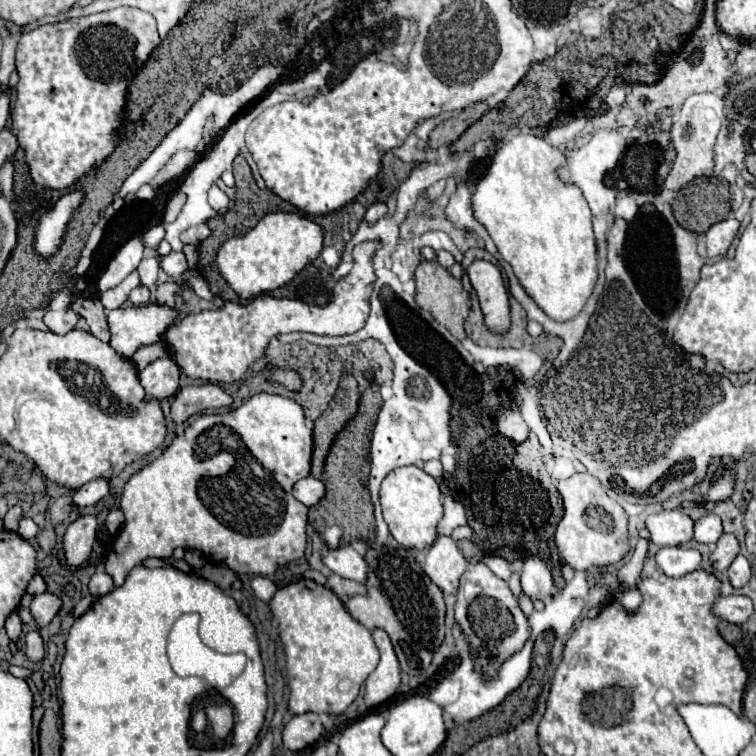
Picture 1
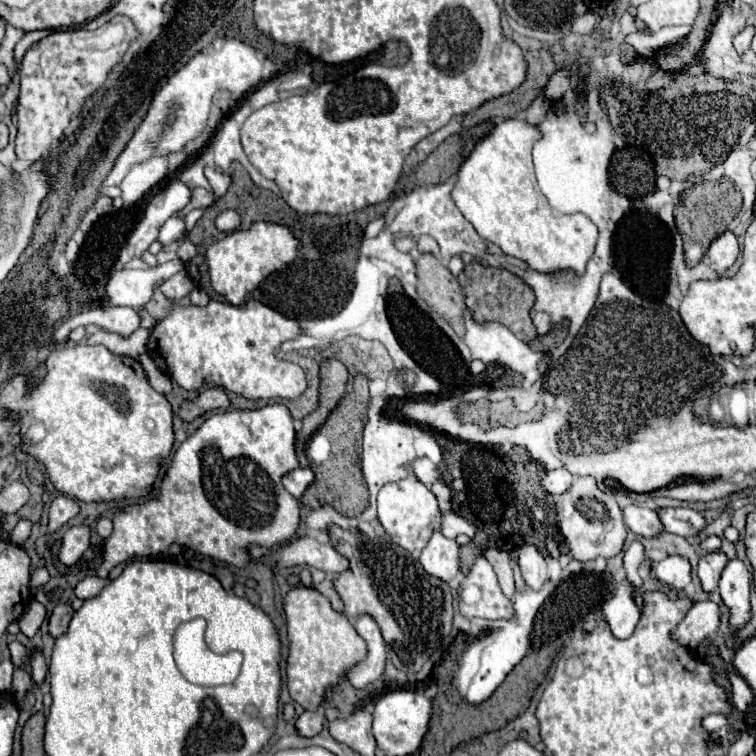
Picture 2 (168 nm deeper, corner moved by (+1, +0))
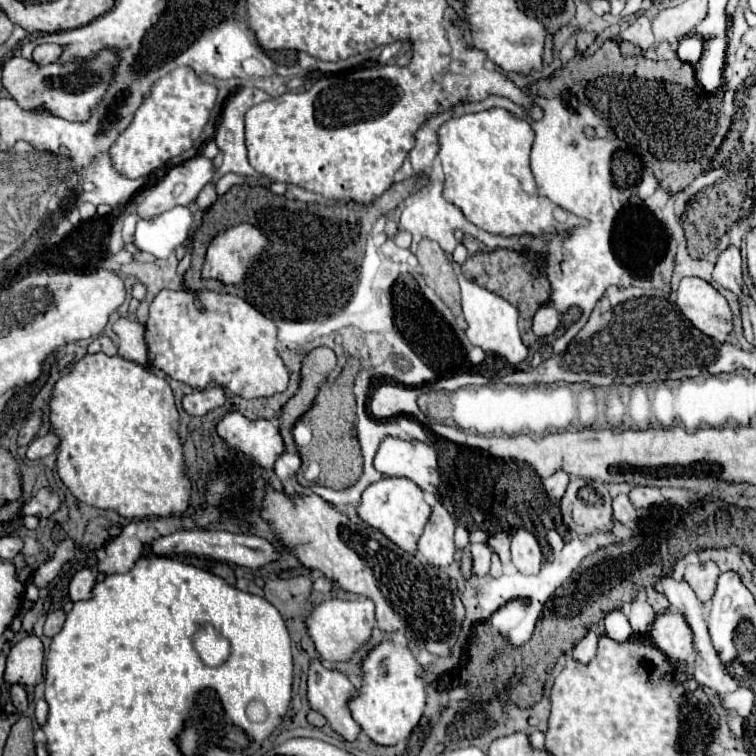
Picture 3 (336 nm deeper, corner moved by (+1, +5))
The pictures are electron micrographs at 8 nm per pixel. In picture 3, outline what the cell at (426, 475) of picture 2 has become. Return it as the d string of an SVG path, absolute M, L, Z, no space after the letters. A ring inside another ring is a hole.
M385 437L375 453L373 467L387 477L407 477L423 491L435 493L439 485L439 465L433 447L421 441Z

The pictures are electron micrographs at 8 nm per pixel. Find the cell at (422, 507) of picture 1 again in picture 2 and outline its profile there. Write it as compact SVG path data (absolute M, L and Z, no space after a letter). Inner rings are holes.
M411 474L399 482L385 484L379 490L377 516L379 516L379 522L383 524L385 532L393 538L393 542L409 552L423 550L427 540L435 532L435 528L439 528L439 524L441 524L441 512L439 512L435 494L423 482L415 480L415 476L411 476Z

